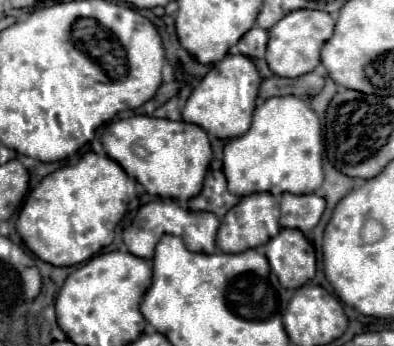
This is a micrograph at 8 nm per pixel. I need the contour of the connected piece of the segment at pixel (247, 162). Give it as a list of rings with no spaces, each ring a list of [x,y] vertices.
[[[281,96],[267,98],[263,104],[255,108],[255,120],[245,132],[245,136],[237,136],[225,144],[223,150],[223,174],[229,182],[229,192],[235,196],[247,196],[253,192],[271,192],[273,196],[281,196],[283,192],[291,194],[311,194],[323,184],[323,140],[321,140],[321,122],[311,106],[297,96]]]

